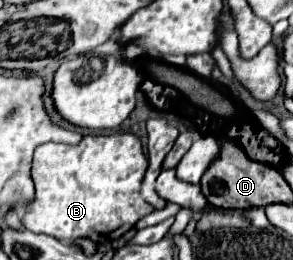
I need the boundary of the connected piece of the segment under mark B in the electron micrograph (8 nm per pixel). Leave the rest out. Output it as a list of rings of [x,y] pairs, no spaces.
[[[118,132],[110,136],[84,136],[80,144],[42,144],[34,150],[32,160],[32,180],[34,180],[34,198],[24,210],[22,224],[30,232],[48,234],[64,242],[74,242],[76,238],[90,238],[96,244],[110,244],[118,240],[128,230],[136,226],[140,218],[154,212],[154,208],[142,200],[140,184],[144,180],[148,168],[148,160],[142,152],[140,138],[132,132]]]

